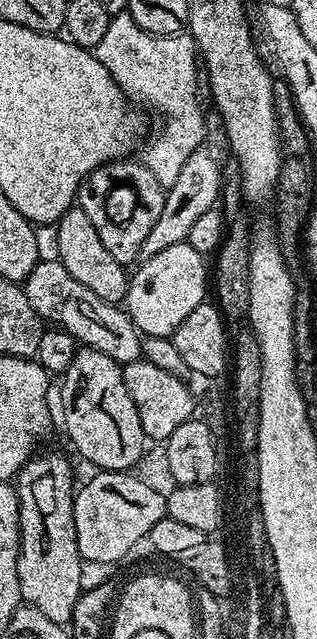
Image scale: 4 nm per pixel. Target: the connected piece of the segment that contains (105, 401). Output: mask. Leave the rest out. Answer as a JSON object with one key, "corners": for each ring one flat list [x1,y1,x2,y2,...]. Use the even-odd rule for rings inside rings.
{"corners":[[79,346,78,352,72,357,72,365,68,365,68,369,62,372,60,376,62,382,62,423,66,426,66,435,70,438,70,443,94,466,94,469,105,471,129,472,132,467,136,466,142,459,142,450,148,446,146,434,142,432,140,425,140,413,136,413,136,405,132,401,132,397,128,393,128,389,124,385,124,377,122,376,122,367,116,361,112,361,112,357,108,357,104,353,100,353,91,347]]}

